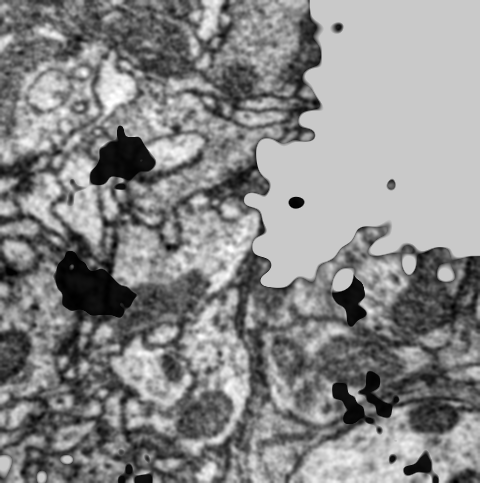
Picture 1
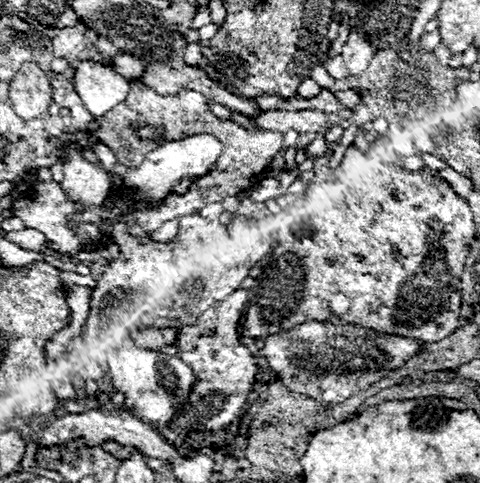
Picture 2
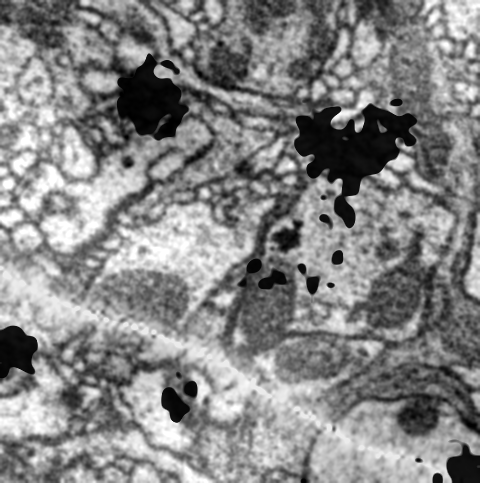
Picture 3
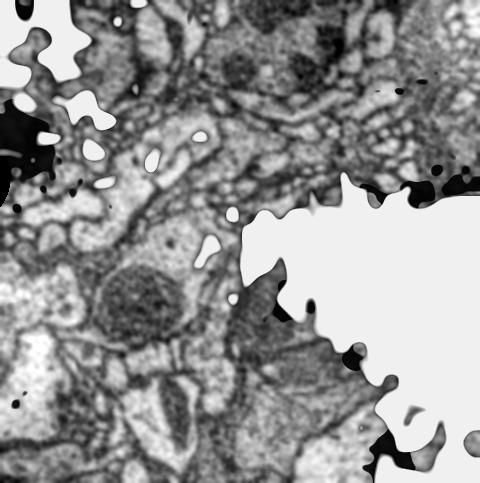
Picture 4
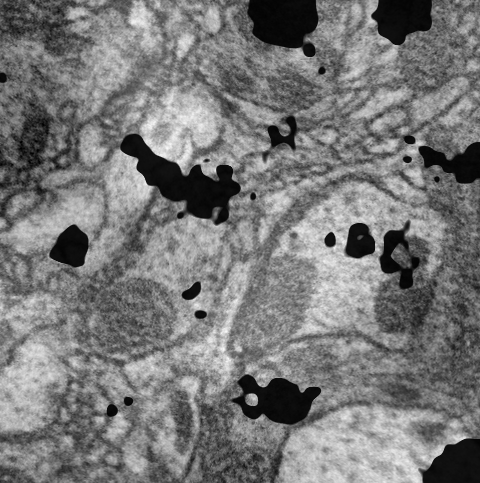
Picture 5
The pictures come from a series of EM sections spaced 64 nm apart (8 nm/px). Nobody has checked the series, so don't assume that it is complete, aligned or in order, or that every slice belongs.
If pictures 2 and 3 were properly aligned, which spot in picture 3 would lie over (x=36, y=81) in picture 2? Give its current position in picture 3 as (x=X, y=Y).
(x=40, y=75)

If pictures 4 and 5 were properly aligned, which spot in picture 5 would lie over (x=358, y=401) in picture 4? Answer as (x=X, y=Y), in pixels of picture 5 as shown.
(x=347, y=399)

